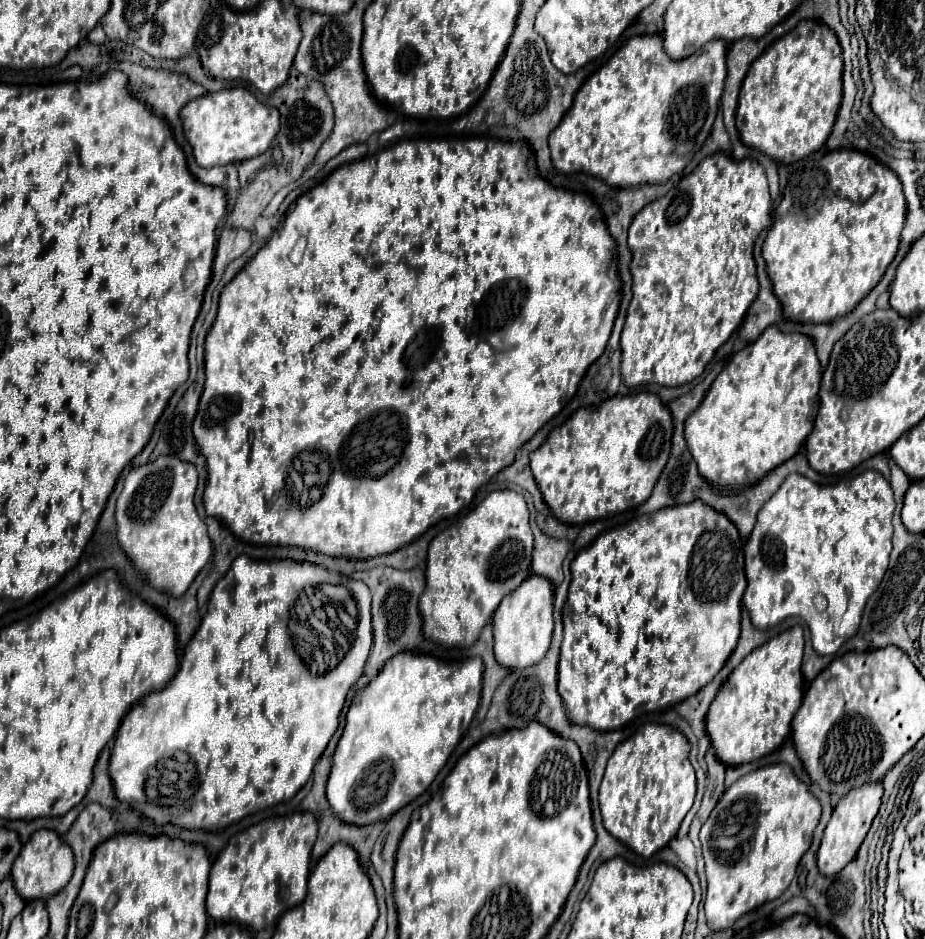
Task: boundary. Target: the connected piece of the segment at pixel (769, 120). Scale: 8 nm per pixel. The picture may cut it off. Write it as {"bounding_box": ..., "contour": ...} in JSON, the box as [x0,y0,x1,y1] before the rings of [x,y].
{"bounding_box":[736,21,842,163],"contour":[[[802,21],[772,43],[748,69],[736,111],[736,127],[744,145],[754,147],[780,163],[794,163],[818,151],[834,125],[842,101],[842,47],[836,33],[818,21]]]}

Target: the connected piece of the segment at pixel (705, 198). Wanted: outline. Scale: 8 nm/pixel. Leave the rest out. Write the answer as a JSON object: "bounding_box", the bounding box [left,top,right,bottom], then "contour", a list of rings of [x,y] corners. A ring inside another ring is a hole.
{"bounding_box":[620,153,772,387],"contour":[[[714,153],[706,157],[688,177],[682,177],[680,185],[670,189],[652,205],[646,205],[634,217],[628,231],[634,295],[620,339],[622,381],[628,387],[642,383],[676,387],[696,379],[714,357],[716,349],[736,331],[758,293],[752,249],[760,231],[772,223],[770,207],[772,201],[766,173],[758,161],[732,161],[726,153]]]}

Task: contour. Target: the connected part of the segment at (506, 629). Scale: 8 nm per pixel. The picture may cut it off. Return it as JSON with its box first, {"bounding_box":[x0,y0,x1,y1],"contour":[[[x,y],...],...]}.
{"bounding_box":[492,577,554,669],"contour":[[[528,577],[516,593],[510,593],[500,603],[500,609],[496,609],[492,617],[494,627],[494,653],[496,661],[508,669],[522,669],[536,665],[544,659],[544,653],[548,651],[554,619],[552,619],[552,605],[554,605],[554,591],[544,581],[544,577]]]}

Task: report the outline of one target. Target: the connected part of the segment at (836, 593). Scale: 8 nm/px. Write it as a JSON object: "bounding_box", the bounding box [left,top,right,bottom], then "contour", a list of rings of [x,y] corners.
{"bounding_box":[742,471,894,655],"contour":[[[864,471],[858,477],[854,477],[848,483],[838,483],[834,487],[824,487],[818,485],[814,481],[810,481],[804,475],[790,475],[784,485],[774,493],[772,499],[766,501],[766,505],[760,509],[758,513],[758,523],[754,525],[754,531],[748,537],[748,543],[744,547],[744,555],[746,555],[746,579],[748,579],[748,587],[744,591],[744,599],[742,603],[746,605],[750,617],[752,617],[752,625],[756,625],[758,629],[766,629],[766,627],[774,627],[780,621],[784,621],[786,617],[802,617],[808,623],[808,629],[812,633],[812,643],[814,649],[820,655],[832,655],[840,649],[840,645],[854,637],[858,633],[860,621],[862,621],[862,613],[864,613],[864,605],[868,601],[868,597],[878,589],[886,569],[888,569],[888,557],[892,551],[892,513],[894,513],[894,497],[892,497],[892,489],[888,485],[888,481],[878,473],[878,471]]]}

